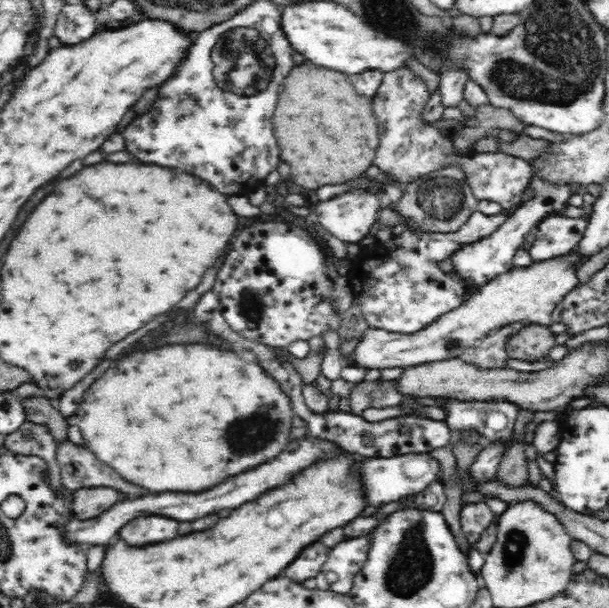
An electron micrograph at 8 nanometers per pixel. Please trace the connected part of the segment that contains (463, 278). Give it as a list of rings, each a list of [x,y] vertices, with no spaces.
[[[532,177],[525,201],[508,215],[508,219],[495,232],[483,240],[462,244],[448,256],[453,274],[455,274],[454,280],[465,286],[468,294],[466,299],[491,280],[514,270],[516,268],[514,258],[517,250],[521,249],[521,244],[523,244],[523,234],[527,234],[531,228],[538,226],[547,215],[562,213],[568,205],[569,198],[581,192],[582,189],[579,187],[553,187]]]

